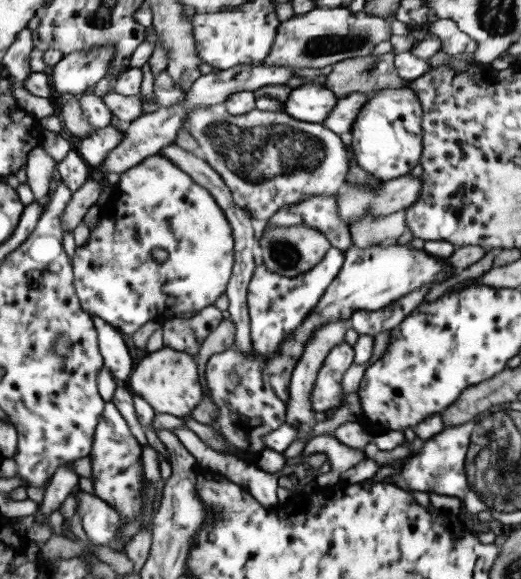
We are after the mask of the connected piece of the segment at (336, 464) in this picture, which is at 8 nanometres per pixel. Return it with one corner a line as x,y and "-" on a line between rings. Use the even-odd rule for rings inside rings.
316,435
310,437
303,446
303,453
300,454
300,457
308,457
310,454
317,452
322,452
322,454
326,455
328,463
330,463
332,477
352,468
362,458
365,458
362,450
344,446
333,435

